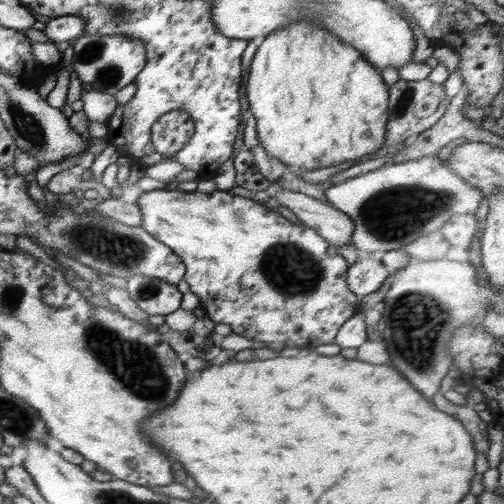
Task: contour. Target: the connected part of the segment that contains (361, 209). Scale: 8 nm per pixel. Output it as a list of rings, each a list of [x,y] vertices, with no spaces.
[[[437,154],[398,164],[391,162],[378,170],[333,184],[326,190],[326,200],[334,208],[348,214],[350,220],[354,221],[355,230],[350,242],[358,248],[361,254],[366,255],[376,250],[386,252],[404,249],[416,238],[440,231],[452,216],[474,215],[478,206],[482,204],[484,193],[472,187],[470,183],[462,181],[462,177],[453,173],[454,170],[449,168],[446,162],[438,159]]]

